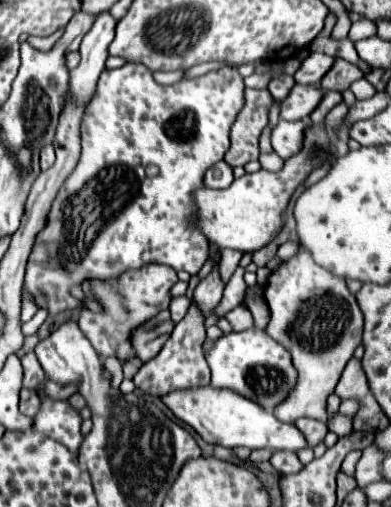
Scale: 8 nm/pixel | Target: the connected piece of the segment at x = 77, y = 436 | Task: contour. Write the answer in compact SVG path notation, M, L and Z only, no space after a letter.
M45 378L41 382L41 386L35 388L35 392L41 400L41 408L33 416L33 430L61 442L71 452L79 452L79 446L83 440L83 434L81 434L83 418L81 418L79 410L69 404L69 400L51 398L45 392L47 382L49 382L49 378Z

